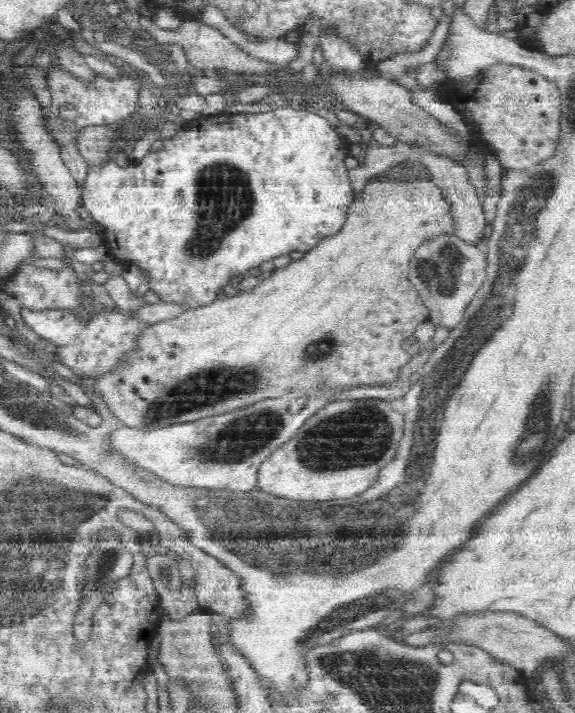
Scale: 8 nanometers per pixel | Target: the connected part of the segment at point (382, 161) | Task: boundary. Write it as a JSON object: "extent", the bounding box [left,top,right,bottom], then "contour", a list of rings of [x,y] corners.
{"extent":[348,139,415,192],"contour":[[[394,139],[392,144],[376,144],[368,141],[364,146],[364,156],[356,168],[348,169],[350,185],[357,192],[364,188],[368,179],[379,172],[386,172],[396,163],[415,156],[414,150],[407,142]]]}

